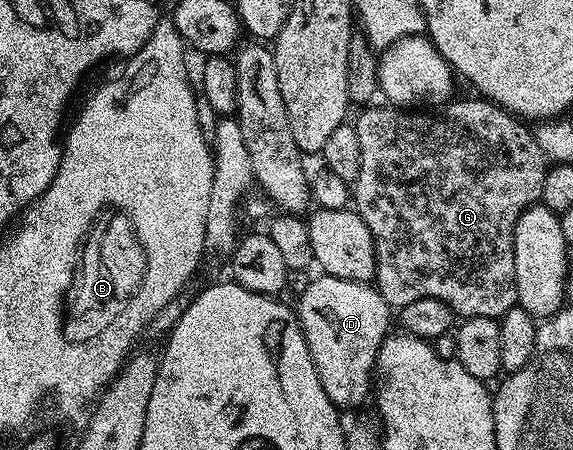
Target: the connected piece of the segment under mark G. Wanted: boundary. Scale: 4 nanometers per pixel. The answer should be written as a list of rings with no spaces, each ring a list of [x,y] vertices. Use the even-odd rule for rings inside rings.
[[[454,99],[440,110],[433,110],[430,116],[420,116],[420,111],[406,110],[396,106],[385,108],[364,107],[355,119],[355,127],[359,134],[359,174],[351,182],[351,204],[367,222],[367,230],[371,230],[371,238],[375,242],[375,258],[377,274],[375,287],[379,294],[389,303],[390,309],[400,310],[411,306],[411,302],[419,302],[419,298],[435,298],[443,302],[458,317],[492,316],[499,318],[507,310],[518,307],[517,287],[515,286],[515,254],[513,253],[513,231],[515,222],[519,222],[519,214],[532,204],[538,203],[545,185],[547,161],[543,151],[533,137],[532,131],[518,117],[506,112],[492,100]]]

